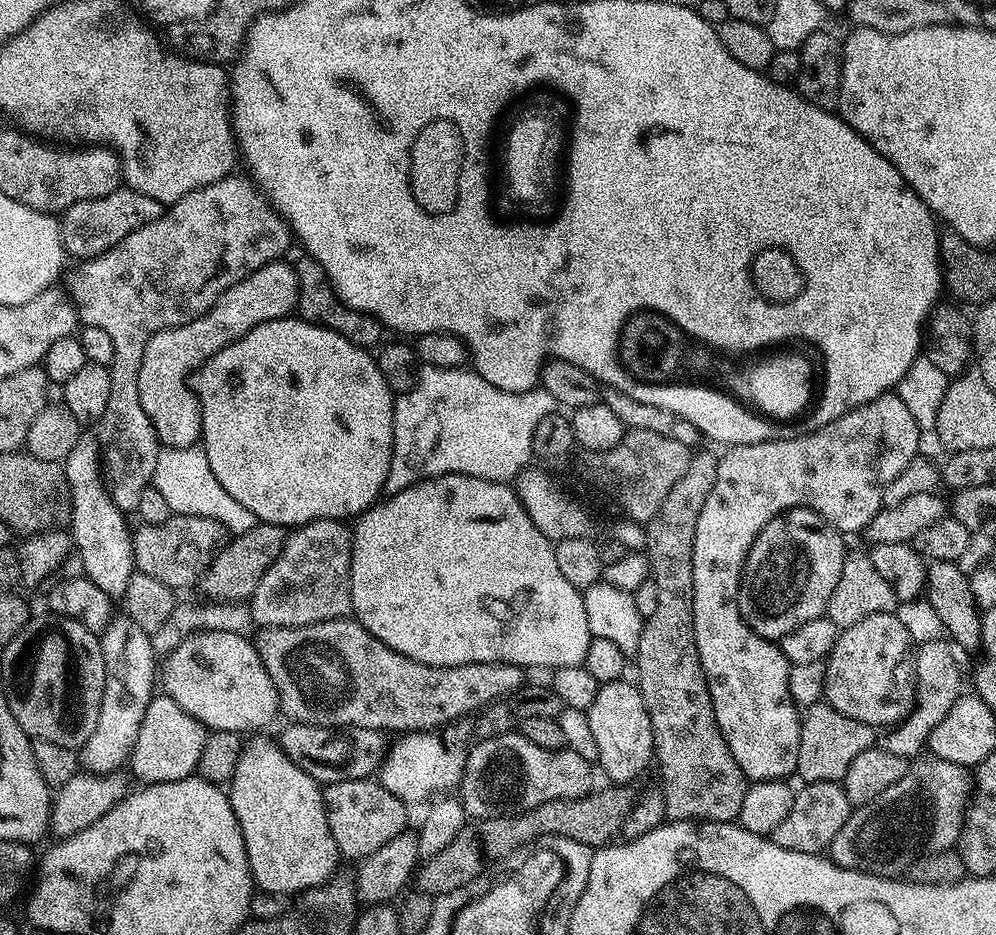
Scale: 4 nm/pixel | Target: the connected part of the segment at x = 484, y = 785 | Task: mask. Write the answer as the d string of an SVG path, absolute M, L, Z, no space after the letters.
M519 731L507 732L498 738L489 740L477 739L473 748L467 749L464 757L464 773L458 785L458 797L469 817L477 820L513 816L526 810L534 810L534 806L542 806L542 802L569 800L579 796L587 796L593 791L593 765L582 754L574 754L567 747L558 750L542 750L542 746L534 746L527 738L522 738Z

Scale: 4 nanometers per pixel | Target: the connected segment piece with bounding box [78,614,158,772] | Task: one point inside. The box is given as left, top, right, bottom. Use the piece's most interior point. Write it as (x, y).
(131, 668)

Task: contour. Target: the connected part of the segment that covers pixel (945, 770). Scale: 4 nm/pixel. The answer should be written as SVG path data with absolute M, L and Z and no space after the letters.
M931 754L913 759L908 773L882 790L869 804L859 805L830 845L830 859L840 868L876 875L897 875L919 856L957 847L964 810L974 787L969 769Z

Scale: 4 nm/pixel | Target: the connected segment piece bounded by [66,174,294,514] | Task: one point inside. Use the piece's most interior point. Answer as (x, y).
(167, 273)

